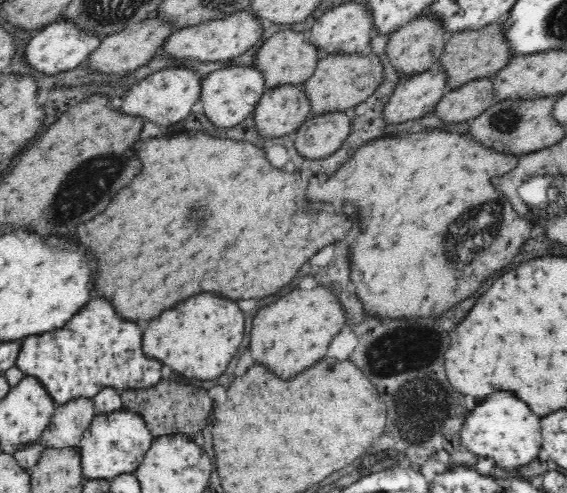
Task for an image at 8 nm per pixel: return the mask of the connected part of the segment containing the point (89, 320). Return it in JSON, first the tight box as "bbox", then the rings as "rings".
{"bbox":[16,297,161,405],"rings":[[[97,297],[91,299],[77,315],[73,315],[73,319],[65,323],[65,327],[43,335],[31,335],[25,341],[22,340],[23,347],[17,357],[16,366],[24,374],[39,378],[56,405],[65,404],[75,397],[92,399],[103,387],[114,387],[119,391],[153,387],[161,381],[161,361],[145,357],[141,349],[141,337],[143,333],[137,323],[121,319],[107,299]]]}

